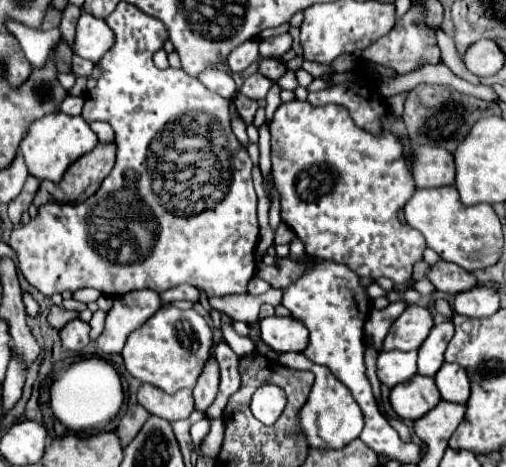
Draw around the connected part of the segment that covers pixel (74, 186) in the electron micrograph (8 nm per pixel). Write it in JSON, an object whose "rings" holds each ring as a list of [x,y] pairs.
{"rings":[[[103,145],[95,147],[95,151],[89,151],[83,155],[83,159],[75,161],[63,175],[63,179],[57,183],[53,181],[41,181],[39,191],[33,197],[33,205],[43,205],[49,201],[57,203],[77,203],[91,197],[103,177],[109,175],[109,171],[115,165],[115,145]]]}

